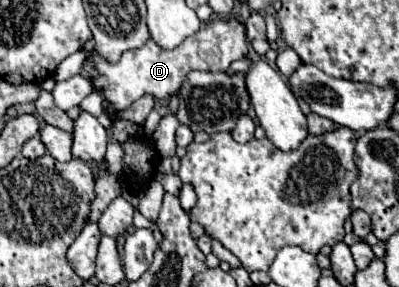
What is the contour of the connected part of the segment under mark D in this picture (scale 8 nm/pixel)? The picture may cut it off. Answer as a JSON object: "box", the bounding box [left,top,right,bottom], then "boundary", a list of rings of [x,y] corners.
{"box":[88,17,246,109],"boundary":[[[230,17],[230,19],[214,19],[202,25],[198,33],[194,33],[190,39],[186,39],[180,47],[174,51],[160,49],[152,39],[142,47],[134,51],[126,51],[118,63],[104,63],[94,53],[88,53],[96,61],[96,69],[100,71],[98,79],[92,79],[96,89],[104,89],[104,97],[110,103],[112,109],[124,109],[142,95],[150,93],[158,99],[164,99],[168,95],[176,95],[180,85],[186,79],[186,73],[190,69],[204,69],[204,71],[226,71],[232,61],[238,61],[246,57],[246,29],[244,25]]]}

